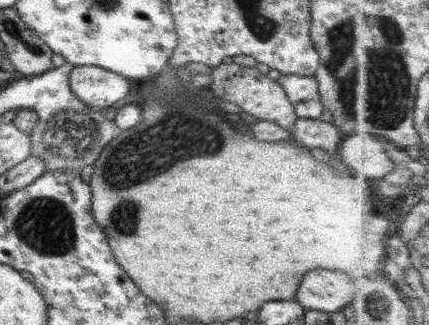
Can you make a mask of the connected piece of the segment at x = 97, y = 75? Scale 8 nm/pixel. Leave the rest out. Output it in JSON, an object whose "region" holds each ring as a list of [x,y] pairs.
{"region":[[[75,66],[69,72],[69,87],[79,101],[99,112],[133,93],[127,78],[95,66]]]}

